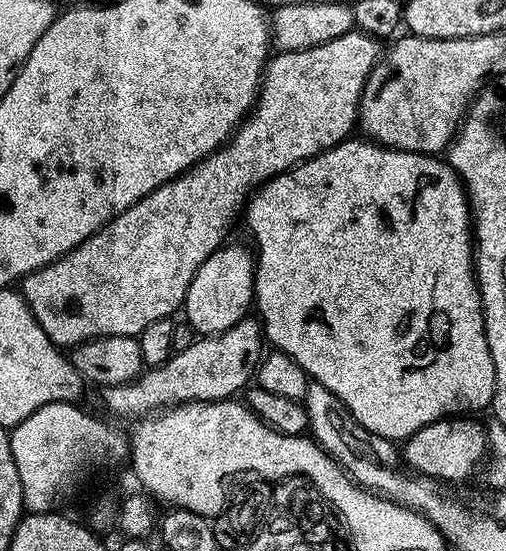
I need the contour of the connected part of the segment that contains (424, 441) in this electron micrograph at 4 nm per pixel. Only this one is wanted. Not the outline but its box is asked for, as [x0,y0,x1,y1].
[402,418,489,482]

